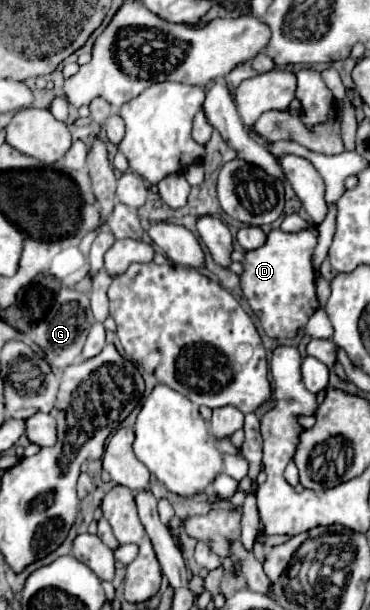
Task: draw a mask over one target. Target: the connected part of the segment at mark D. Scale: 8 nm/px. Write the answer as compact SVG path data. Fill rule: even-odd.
M273 229L263 247L245 253L239 285L249 307L259 317L261 327L273 339L293 339L319 307L315 295L315 271L311 265L315 245L317 237L307 237L307 229L297 233Z

